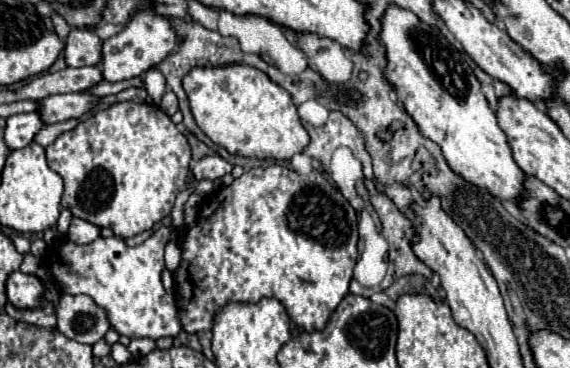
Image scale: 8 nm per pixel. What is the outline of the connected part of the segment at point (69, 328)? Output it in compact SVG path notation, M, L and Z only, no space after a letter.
M63 295L57 305L57 329L79 343L95 345L111 329L109 315L87 295Z

